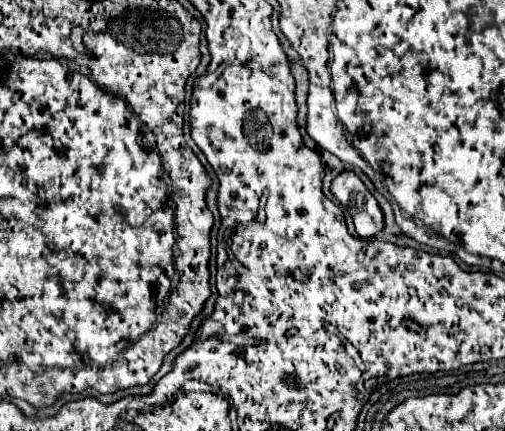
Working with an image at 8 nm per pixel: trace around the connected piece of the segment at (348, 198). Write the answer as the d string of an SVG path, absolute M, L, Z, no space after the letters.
M344 170L332 180L332 194L352 216L358 236L370 238L384 228L384 214L376 198L352 170Z

